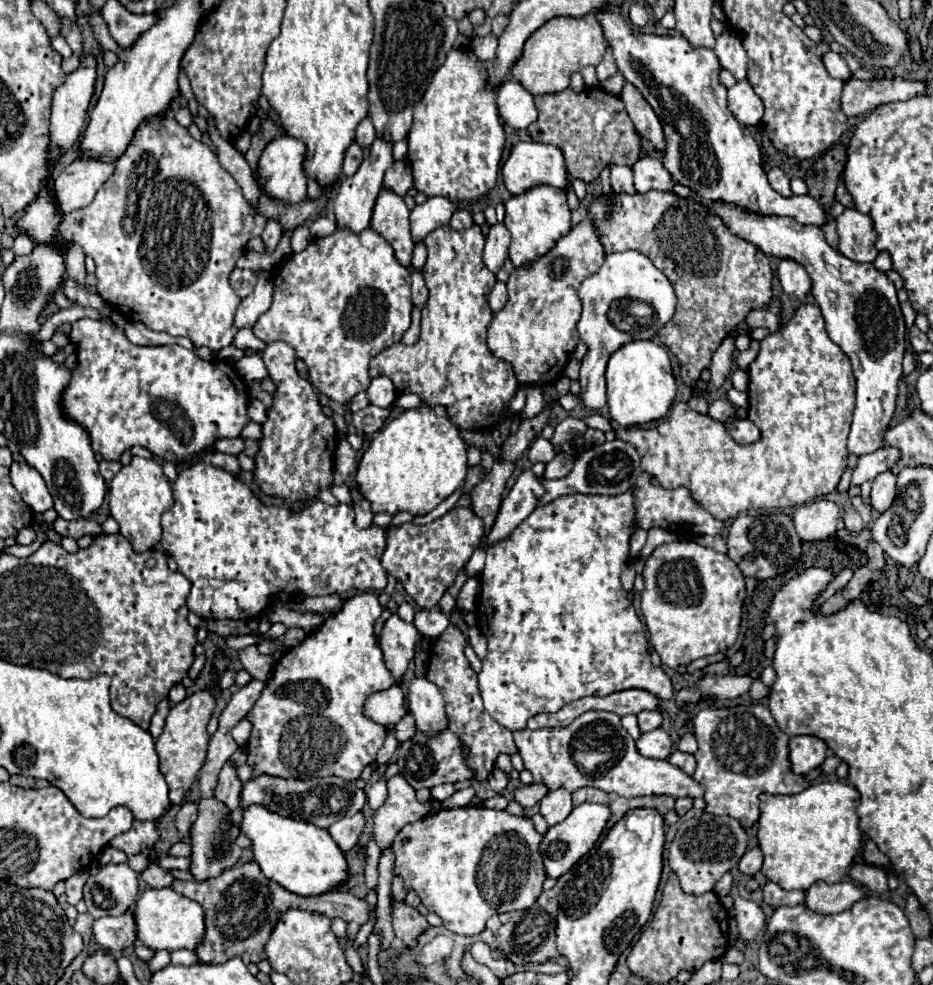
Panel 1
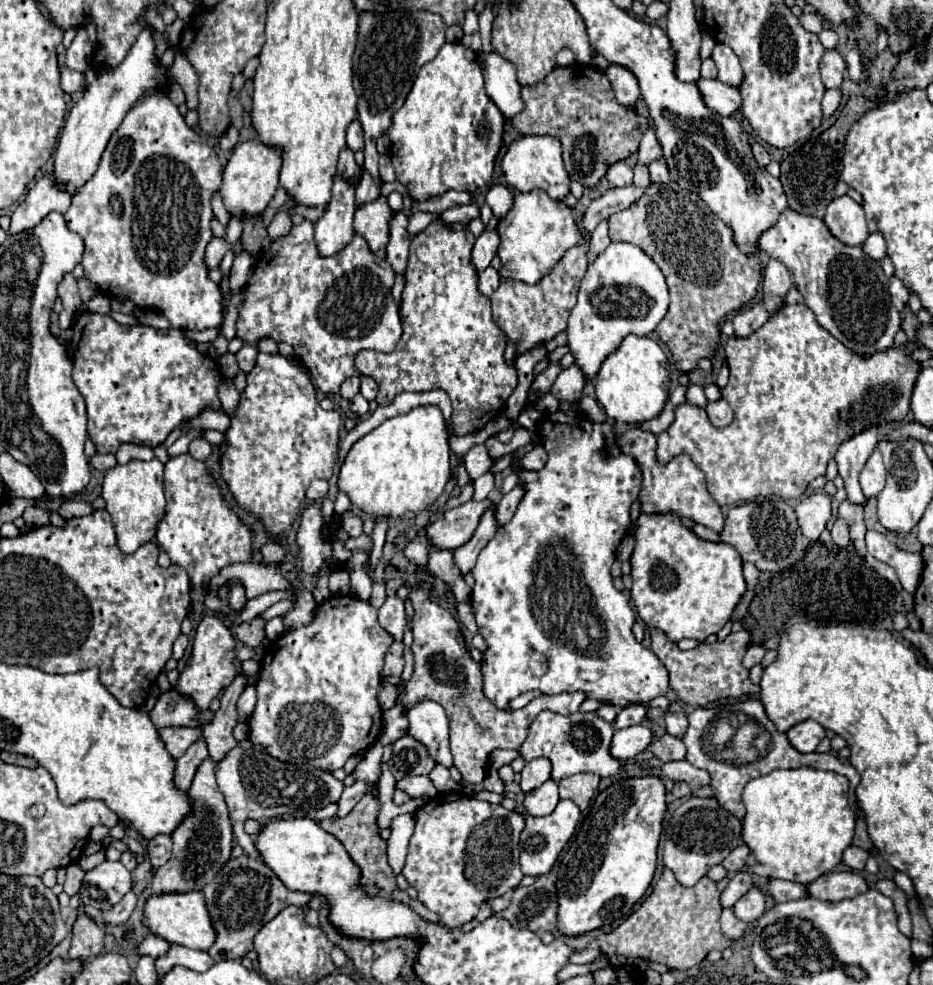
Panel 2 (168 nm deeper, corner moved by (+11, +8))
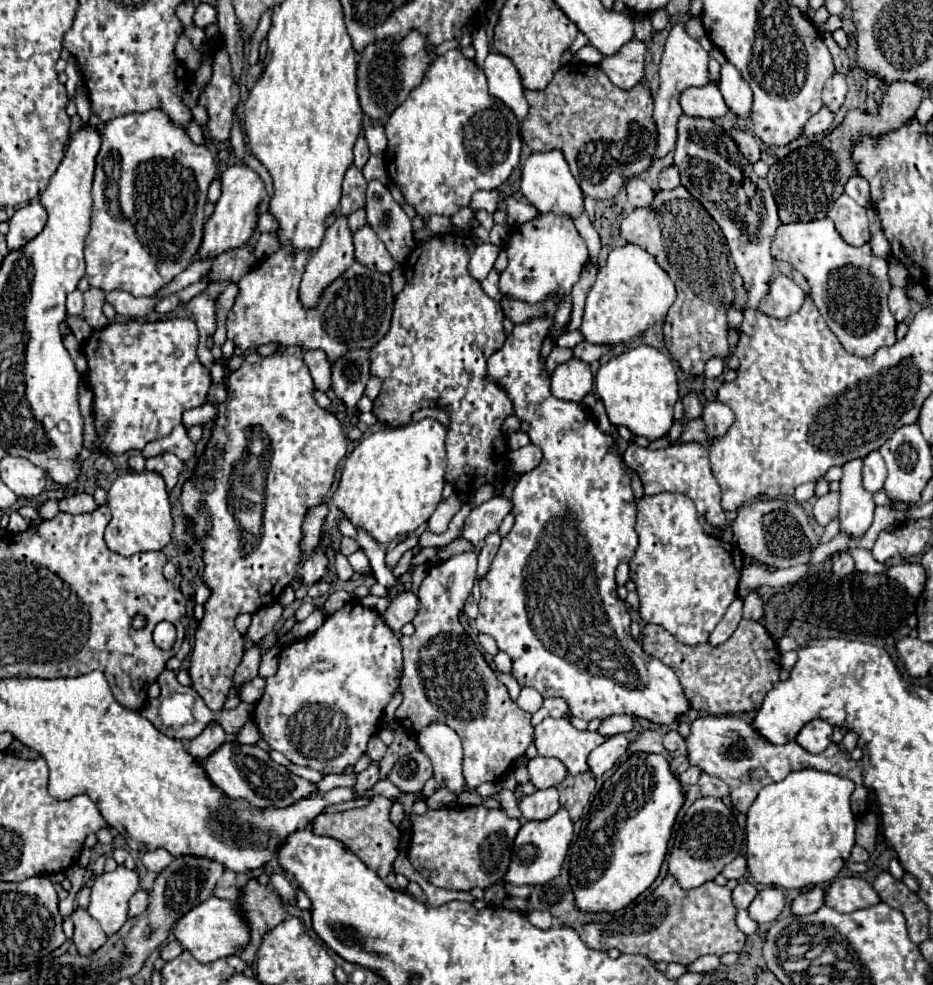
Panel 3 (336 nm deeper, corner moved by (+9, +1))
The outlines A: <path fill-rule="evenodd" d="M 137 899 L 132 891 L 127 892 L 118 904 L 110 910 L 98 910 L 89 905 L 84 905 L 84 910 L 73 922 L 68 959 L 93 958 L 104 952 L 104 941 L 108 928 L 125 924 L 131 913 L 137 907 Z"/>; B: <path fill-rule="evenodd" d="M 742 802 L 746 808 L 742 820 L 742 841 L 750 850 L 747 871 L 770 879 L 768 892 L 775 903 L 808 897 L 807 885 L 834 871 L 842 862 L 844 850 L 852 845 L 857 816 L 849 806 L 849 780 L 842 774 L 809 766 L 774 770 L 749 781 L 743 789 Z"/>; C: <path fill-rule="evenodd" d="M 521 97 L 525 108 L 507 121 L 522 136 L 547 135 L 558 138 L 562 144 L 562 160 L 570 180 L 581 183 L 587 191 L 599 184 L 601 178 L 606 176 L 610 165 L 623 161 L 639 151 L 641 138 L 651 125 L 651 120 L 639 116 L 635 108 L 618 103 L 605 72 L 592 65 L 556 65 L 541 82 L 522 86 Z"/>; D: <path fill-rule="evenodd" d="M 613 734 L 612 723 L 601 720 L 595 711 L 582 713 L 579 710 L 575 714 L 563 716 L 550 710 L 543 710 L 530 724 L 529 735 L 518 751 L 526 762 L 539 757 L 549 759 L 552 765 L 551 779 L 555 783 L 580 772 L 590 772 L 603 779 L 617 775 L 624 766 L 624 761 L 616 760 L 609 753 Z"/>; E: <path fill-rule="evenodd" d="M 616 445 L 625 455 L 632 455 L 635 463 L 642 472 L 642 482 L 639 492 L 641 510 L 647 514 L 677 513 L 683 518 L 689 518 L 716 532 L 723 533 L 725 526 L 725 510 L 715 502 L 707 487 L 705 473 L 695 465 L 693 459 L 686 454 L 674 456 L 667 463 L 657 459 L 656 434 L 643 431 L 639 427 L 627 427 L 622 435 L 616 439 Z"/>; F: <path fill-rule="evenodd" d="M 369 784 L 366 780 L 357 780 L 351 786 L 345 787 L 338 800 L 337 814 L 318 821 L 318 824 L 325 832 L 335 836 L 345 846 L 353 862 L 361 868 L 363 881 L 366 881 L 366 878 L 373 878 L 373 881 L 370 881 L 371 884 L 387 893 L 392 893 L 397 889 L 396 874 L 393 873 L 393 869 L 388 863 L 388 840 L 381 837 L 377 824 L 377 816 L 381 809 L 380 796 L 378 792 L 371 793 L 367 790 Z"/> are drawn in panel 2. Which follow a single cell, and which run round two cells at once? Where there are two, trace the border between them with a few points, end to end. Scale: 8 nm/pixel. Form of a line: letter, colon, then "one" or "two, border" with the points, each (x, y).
A: two, border (83, 912), (86, 912), (107, 929)
B: two, border (770, 879), (787, 879), (799, 881), (806, 885)
C: one
D: one
E: one
F: two, border (367, 790), (347, 815), (336, 816)

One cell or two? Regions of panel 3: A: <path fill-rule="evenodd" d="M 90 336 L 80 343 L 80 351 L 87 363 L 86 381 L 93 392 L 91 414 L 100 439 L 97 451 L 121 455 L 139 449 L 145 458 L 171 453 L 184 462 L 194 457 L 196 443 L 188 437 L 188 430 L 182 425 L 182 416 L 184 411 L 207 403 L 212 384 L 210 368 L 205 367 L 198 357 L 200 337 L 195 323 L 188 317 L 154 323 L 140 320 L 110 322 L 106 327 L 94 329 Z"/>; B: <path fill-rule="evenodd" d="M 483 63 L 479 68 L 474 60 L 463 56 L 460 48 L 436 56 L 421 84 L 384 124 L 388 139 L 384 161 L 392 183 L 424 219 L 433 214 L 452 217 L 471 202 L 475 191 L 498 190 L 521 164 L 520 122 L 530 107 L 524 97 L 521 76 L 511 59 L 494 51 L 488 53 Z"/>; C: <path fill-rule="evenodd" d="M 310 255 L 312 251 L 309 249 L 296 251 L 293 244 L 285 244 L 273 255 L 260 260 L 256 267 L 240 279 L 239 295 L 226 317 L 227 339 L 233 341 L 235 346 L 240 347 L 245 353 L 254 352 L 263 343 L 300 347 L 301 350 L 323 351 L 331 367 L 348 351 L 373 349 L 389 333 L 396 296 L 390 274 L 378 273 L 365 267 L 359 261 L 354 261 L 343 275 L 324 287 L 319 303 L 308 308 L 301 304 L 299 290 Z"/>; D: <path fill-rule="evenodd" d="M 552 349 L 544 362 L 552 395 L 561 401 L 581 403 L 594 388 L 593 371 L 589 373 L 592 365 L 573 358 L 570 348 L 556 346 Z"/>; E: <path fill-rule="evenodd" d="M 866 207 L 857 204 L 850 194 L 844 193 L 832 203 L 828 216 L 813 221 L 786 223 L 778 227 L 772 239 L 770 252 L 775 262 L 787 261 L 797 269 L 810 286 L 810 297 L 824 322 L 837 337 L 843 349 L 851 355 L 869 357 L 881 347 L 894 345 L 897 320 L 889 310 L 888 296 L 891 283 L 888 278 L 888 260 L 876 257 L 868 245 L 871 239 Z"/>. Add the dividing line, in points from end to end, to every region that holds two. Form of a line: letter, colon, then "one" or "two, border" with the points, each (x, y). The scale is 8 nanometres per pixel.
A: two, border (181, 424), (178, 424), (165, 437), (149, 442), (142, 450)
B: two, border (482, 68), (487, 82), (487, 91), (499, 99), (519, 122)
C: one
D: two, border (572, 358), (562, 362), (552, 372), (550, 377)
E: two, border (828, 215), (836, 232), (846, 242), (854, 246), (867, 244)

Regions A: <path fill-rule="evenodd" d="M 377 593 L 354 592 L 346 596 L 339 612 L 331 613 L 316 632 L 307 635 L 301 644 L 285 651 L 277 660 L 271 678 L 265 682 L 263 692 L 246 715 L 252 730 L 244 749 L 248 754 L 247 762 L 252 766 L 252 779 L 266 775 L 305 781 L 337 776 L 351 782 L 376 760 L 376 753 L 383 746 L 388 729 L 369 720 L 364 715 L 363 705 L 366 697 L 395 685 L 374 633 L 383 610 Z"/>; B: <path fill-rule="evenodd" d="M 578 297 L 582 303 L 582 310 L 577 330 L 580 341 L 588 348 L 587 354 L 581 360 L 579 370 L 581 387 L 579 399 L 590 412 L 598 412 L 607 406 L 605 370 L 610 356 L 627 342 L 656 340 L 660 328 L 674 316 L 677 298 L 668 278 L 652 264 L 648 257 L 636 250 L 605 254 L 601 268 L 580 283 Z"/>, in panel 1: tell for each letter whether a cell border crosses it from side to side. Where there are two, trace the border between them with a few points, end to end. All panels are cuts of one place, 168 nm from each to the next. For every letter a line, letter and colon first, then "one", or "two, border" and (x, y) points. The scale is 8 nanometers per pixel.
A: one
B: one

